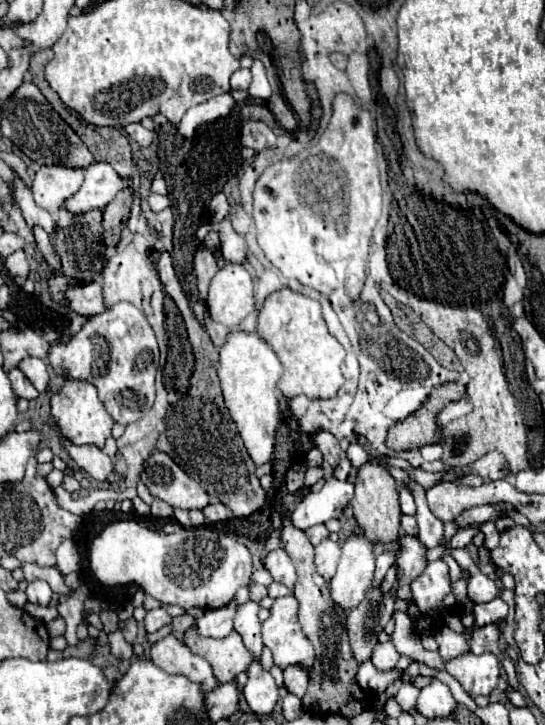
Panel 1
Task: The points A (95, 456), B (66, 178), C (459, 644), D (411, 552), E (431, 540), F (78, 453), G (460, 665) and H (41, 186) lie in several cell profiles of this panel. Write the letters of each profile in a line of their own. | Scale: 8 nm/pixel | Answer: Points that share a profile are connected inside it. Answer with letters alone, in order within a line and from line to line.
A F
B H
C
D
E
G

